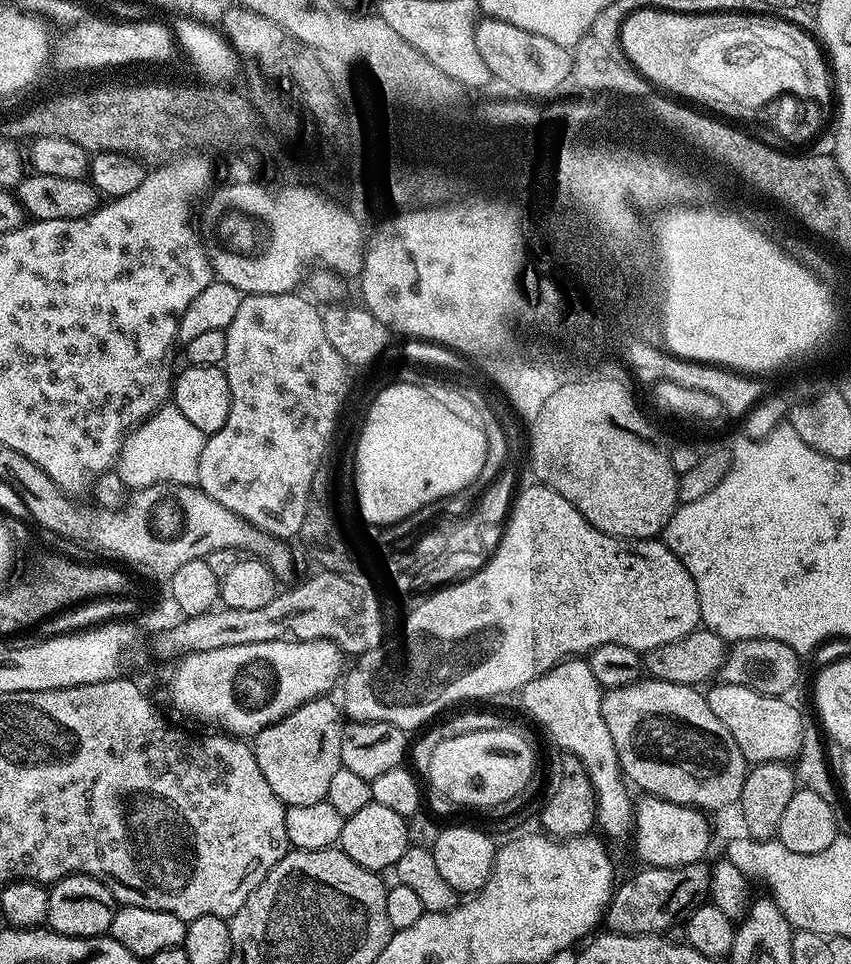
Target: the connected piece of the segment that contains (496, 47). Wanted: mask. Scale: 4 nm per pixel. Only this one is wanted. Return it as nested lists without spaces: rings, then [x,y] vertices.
[[[480,18],[476,22],[476,41],[478,54],[490,66],[493,77],[501,80],[512,94],[524,98],[541,98],[556,92],[565,83],[569,83],[572,64],[572,53],[569,49],[558,46],[558,42],[550,42],[550,38],[542,38],[542,34],[534,34],[530,30],[522,30],[510,22]]]

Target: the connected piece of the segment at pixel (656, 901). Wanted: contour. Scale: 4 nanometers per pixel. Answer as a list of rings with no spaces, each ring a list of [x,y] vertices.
[[[707,863],[683,864],[673,868],[641,867],[641,872],[629,884],[612,893],[606,913],[606,928],[619,936],[664,934],[673,924],[679,924],[694,908],[709,899],[711,869]]]

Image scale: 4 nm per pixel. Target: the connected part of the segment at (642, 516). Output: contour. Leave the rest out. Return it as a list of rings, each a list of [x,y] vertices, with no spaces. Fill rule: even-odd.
[[[609,374],[594,382],[577,382],[559,387],[543,403],[536,420],[530,424],[530,430],[532,433],[528,436],[528,456],[532,459],[532,472],[536,475],[535,479],[546,487],[553,488],[558,494],[562,494],[562,498],[566,498],[566,502],[570,502],[570,506],[574,506],[584,515],[586,522],[590,522],[590,526],[611,536],[618,536],[622,540],[651,540],[663,533],[665,526],[670,522],[680,504],[680,478],[676,474],[674,466],[671,465],[669,449],[663,448],[656,441],[656,436],[648,429],[648,420],[640,413],[640,408],[636,405],[631,390],[622,381],[615,380],[615,375]]]

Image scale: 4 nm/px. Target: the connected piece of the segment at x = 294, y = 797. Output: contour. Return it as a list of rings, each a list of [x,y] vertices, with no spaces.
[[[317,698],[298,706],[290,714],[286,714],[278,722],[266,726],[256,733],[252,744],[252,753],[256,755],[258,770],[270,782],[270,790],[278,794],[278,798],[287,807],[314,806],[314,802],[322,802],[328,799],[330,782],[336,771],[342,766],[340,755],[342,754],[342,712],[329,698]]]

